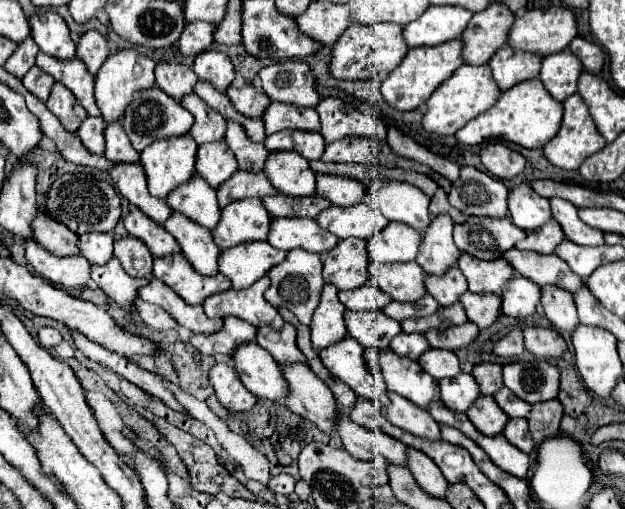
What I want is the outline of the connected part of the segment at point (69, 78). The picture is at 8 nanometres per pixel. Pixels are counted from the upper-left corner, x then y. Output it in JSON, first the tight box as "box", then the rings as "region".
{"box":[35,51,99,115],"region":[[[41,51],[37,53],[35,61],[37,61],[39,69],[53,75],[55,81],[63,83],[69,91],[73,91],[73,95],[87,109],[89,115],[99,115],[99,109],[95,105],[95,97],[93,97],[95,77],[89,73],[89,69],[85,67],[83,61],[79,61],[77,57],[73,61],[67,61],[67,59],[63,61],[63,59],[51,57]]]}

